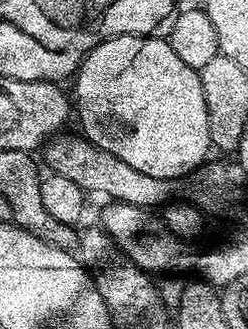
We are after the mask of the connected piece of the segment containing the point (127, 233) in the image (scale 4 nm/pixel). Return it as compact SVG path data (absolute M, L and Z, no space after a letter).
M116 201L106 204L101 211L100 226L113 238L117 248L131 261L135 261L140 271L161 277L166 273L185 273L181 271L187 270L188 267L190 270L194 266L195 251L189 248L190 244L167 230L164 222L158 216L157 219L153 216L156 214L152 210Z

